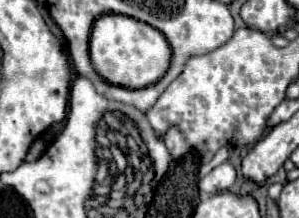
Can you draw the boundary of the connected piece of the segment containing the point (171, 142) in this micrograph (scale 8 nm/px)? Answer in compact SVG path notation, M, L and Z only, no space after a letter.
M169 129L165 135L165 145L173 157L173 161L183 159L189 153L189 145L185 143L185 139L181 137L181 133L177 129Z

